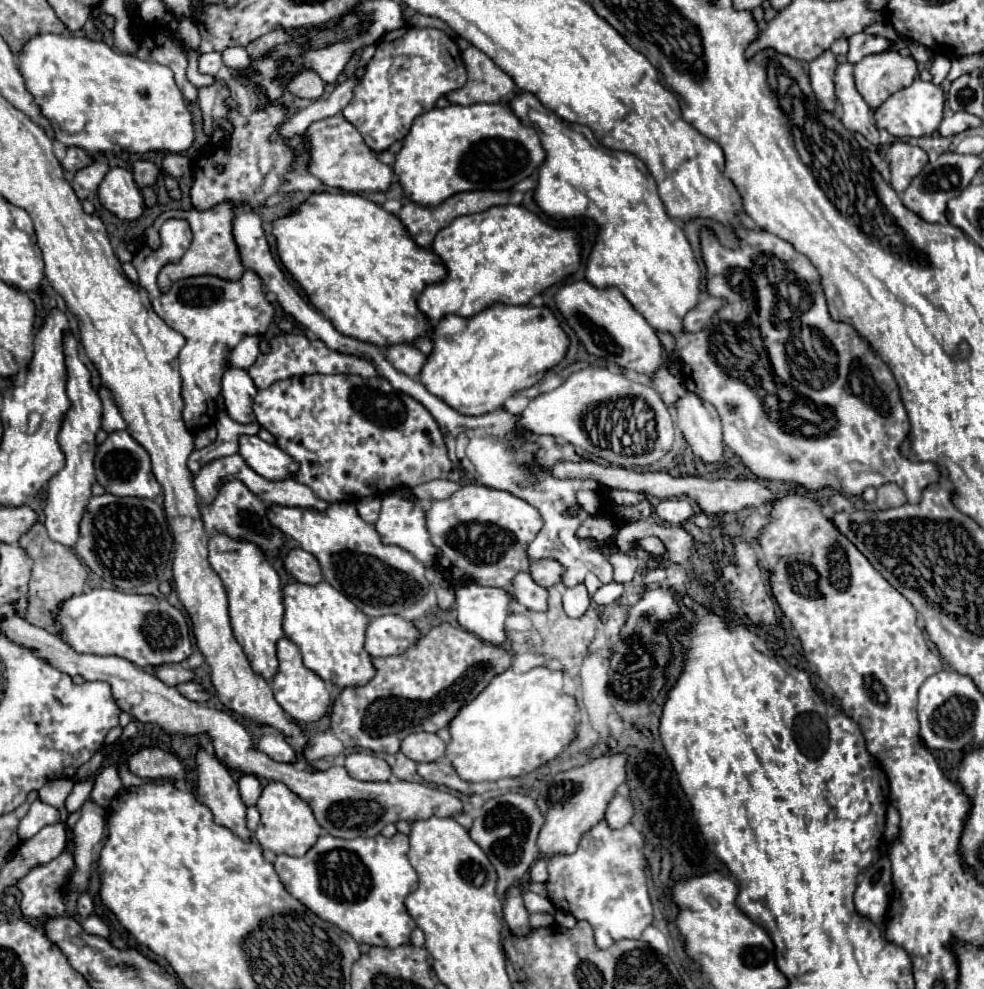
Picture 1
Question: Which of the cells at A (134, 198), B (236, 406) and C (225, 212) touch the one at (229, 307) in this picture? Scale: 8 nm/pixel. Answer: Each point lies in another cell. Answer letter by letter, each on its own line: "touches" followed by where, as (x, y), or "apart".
A: apart
B: touches (220, 380)
C: touches (193, 276)

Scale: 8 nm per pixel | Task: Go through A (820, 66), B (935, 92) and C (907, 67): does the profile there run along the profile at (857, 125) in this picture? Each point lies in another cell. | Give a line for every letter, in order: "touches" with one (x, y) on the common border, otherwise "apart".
A: touches (835, 89)
B: touches (875, 123)
C: touches (857, 89)

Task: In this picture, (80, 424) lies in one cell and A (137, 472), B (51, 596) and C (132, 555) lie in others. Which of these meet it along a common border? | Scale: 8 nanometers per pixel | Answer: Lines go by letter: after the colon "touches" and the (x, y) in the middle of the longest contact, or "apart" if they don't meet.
A: touches (94, 464)
B: touches (54, 540)
C: touches (80, 522)

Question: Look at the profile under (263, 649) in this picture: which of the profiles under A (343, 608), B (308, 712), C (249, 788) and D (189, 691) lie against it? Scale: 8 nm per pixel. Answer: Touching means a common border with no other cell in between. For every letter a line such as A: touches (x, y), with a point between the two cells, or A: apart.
A: touches (283, 613)
B: touches (277, 658)
C: apart
D: apart

